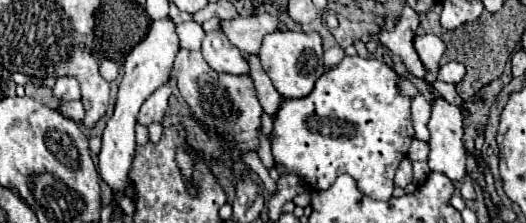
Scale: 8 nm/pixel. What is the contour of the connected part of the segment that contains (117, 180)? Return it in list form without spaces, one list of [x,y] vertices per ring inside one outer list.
[[[172,17],[156,19],[150,23],[146,37],[130,51],[130,55],[124,61],[124,77],[118,87],[118,99],[116,99],[116,109],[112,117],[106,123],[104,135],[102,135],[102,151],[100,151],[100,163],[98,171],[100,177],[108,183],[114,195],[124,193],[126,185],[130,183],[130,167],[136,151],[134,143],[134,127],[136,127],[136,115],[140,111],[140,105],[162,85],[168,81],[172,63],[176,53],[180,51],[178,47],[178,35],[176,35],[176,23]]]

